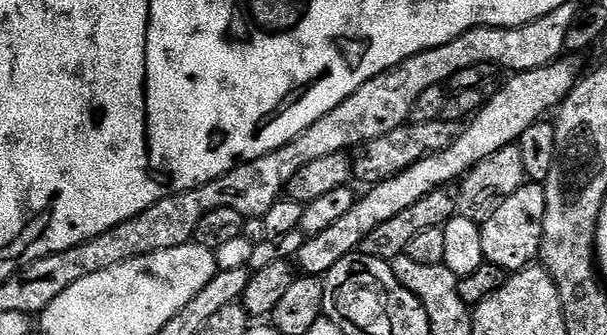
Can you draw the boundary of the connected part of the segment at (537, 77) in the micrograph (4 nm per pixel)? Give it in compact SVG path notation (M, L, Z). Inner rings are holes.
M561 57L545 67L518 71L508 77L493 95L491 93L485 98L482 108L467 120L466 126L449 147L422 157L422 161L410 165L410 169L399 171L386 181L371 184L365 190L368 192L357 198L346 217L334 221L330 229L322 229L322 233L305 238L302 249L298 249L294 257L295 266L305 275L327 275L330 269L334 269L334 265L338 265L338 261L342 261L342 257L357 250L361 241L376 226L397 217L398 213L409 209L415 202L422 201L439 187L455 184L474 165L498 153L498 149L513 146L522 137L522 133L530 129L530 125L541 122L547 116L544 115L547 111L555 112L565 97L576 88L582 70L572 59L575 58Z

